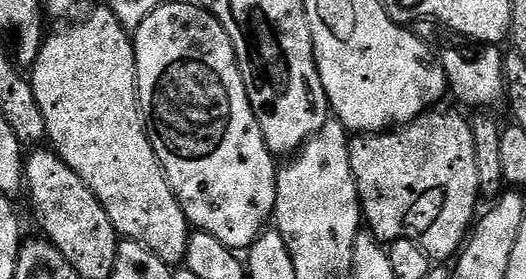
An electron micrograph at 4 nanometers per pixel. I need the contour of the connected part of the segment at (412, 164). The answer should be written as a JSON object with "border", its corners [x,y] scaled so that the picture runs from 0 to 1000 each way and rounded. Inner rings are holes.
{"border":[[[819,391],[781,441],[724,477],[681,477],[667,495],[669,620],[702,839],[736,875],[757,857],[787,867],[825,935],[856,935],[873,910],[905,785],[901,738],[913,728],[905,527],[894,444],[895,430],[878,412],[846,412],[840,391]]]}

